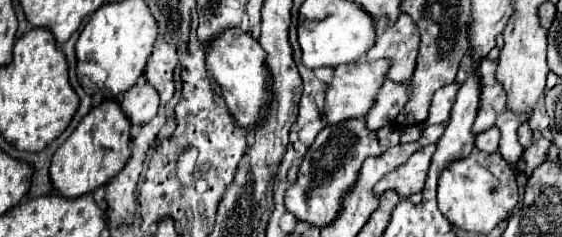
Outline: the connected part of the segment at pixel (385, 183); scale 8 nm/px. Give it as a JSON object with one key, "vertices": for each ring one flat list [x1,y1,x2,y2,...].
{"vertices":[[435,144,423,146,405,164,397,166,393,172,389,172,375,186,373,192,381,196,385,190,395,190,401,198,407,198,415,192,421,192,425,186,425,178,427,178,427,170,429,170,433,152,435,152]]}

